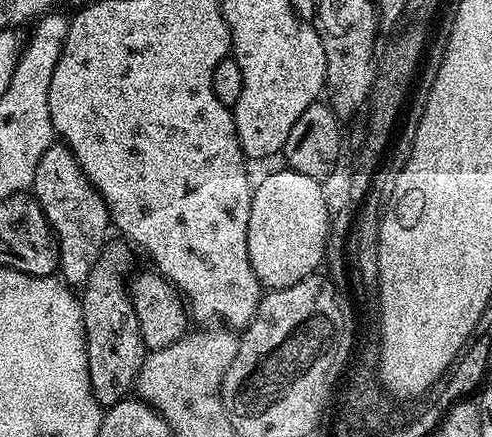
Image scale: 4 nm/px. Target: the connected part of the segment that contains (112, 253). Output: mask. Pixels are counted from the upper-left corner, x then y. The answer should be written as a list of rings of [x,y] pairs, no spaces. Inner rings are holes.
[[[109,243],[101,250],[101,258],[95,263],[79,295],[85,324],[89,378],[95,399],[102,407],[114,405],[130,396],[131,390],[136,386],[141,364],[147,356],[143,335],[139,331],[139,319],[135,319],[129,298],[127,277],[125,281],[125,272],[133,257],[129,254],[130,246],[120,244]]]

